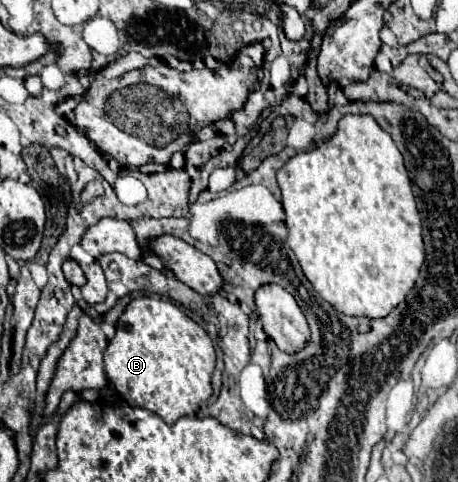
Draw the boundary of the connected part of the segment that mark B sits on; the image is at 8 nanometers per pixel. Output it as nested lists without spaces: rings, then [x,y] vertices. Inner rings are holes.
[[[157,296],[133,298],[117,320],[115,336],[109,340],[105,350],[105,372],[113,388],[133,406],[141,406],[157,412],[167,424],[177,422],[185,414],[195,414],[211,396],[211,372],[215,368],[215,348],[209,334],[193,322],[179,306],[171,300]]]

